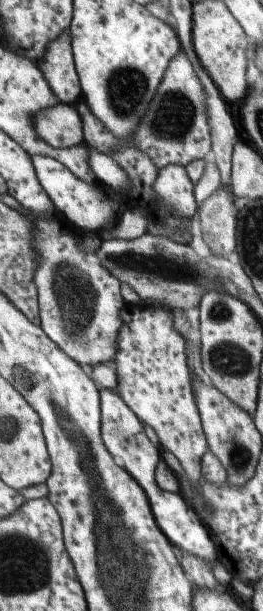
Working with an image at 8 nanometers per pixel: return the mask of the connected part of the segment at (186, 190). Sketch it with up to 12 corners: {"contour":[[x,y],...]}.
{"contour":[[170,164],[154,184],[160,206],[191,218],[196,213],[186,167]]}

